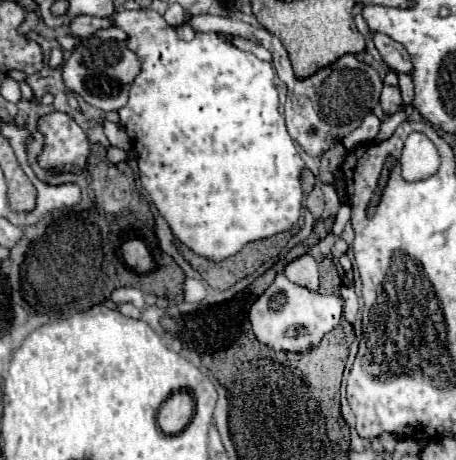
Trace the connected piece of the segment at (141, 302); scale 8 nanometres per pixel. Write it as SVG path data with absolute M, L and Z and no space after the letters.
M117 288L117 290L113 290L111 300L113 300L115 304L119 304L119 302L131 302L131 304L135 304L137 308L143 308L143 306L145 306L145 296L143 296L143 292L137 290L137 288Z

